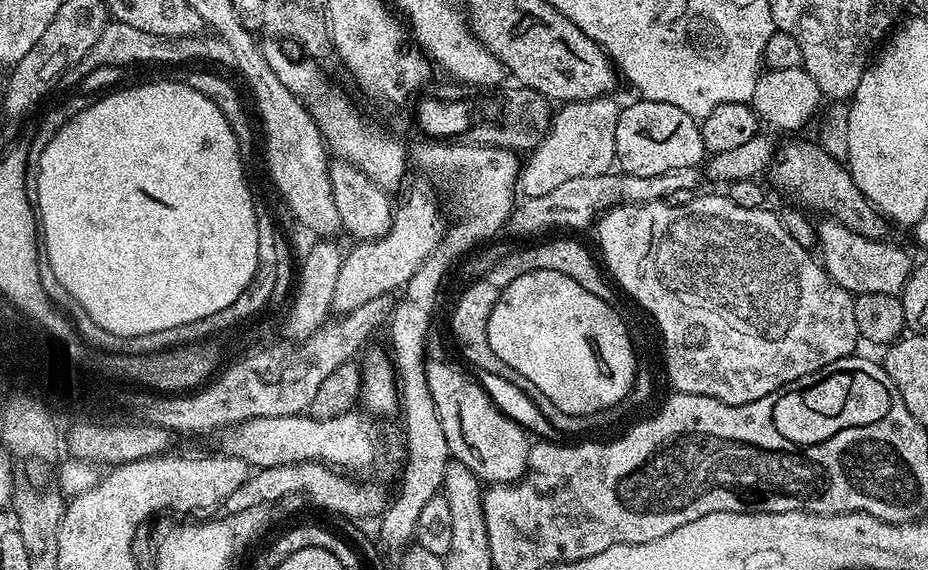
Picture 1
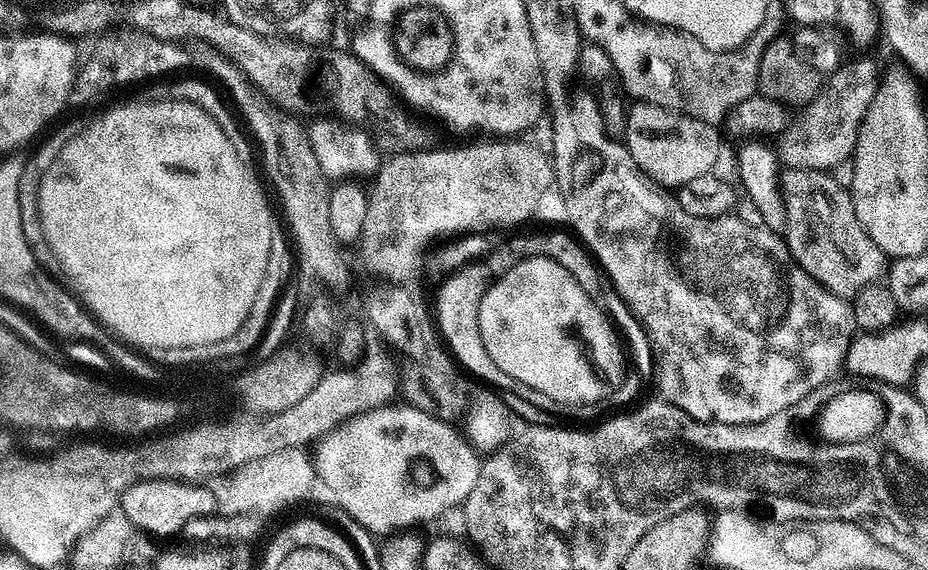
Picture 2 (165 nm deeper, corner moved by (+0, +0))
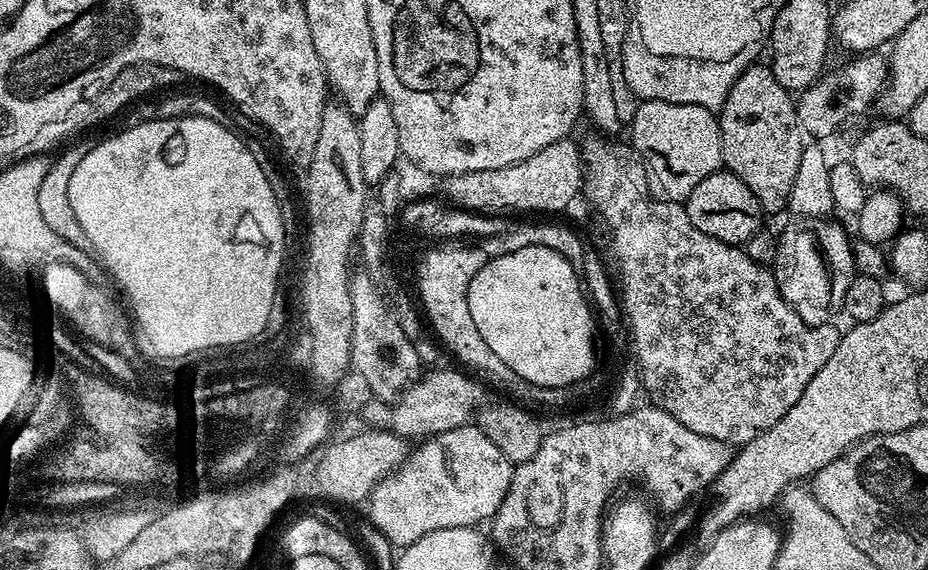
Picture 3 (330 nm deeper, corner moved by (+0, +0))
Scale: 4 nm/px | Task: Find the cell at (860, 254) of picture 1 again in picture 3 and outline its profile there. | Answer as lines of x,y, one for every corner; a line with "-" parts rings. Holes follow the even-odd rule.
801,217
793,221
777,237
778,255
772,273
784,301
804,322
827,324
843,309
846,292
856,275
852,240
828,218

